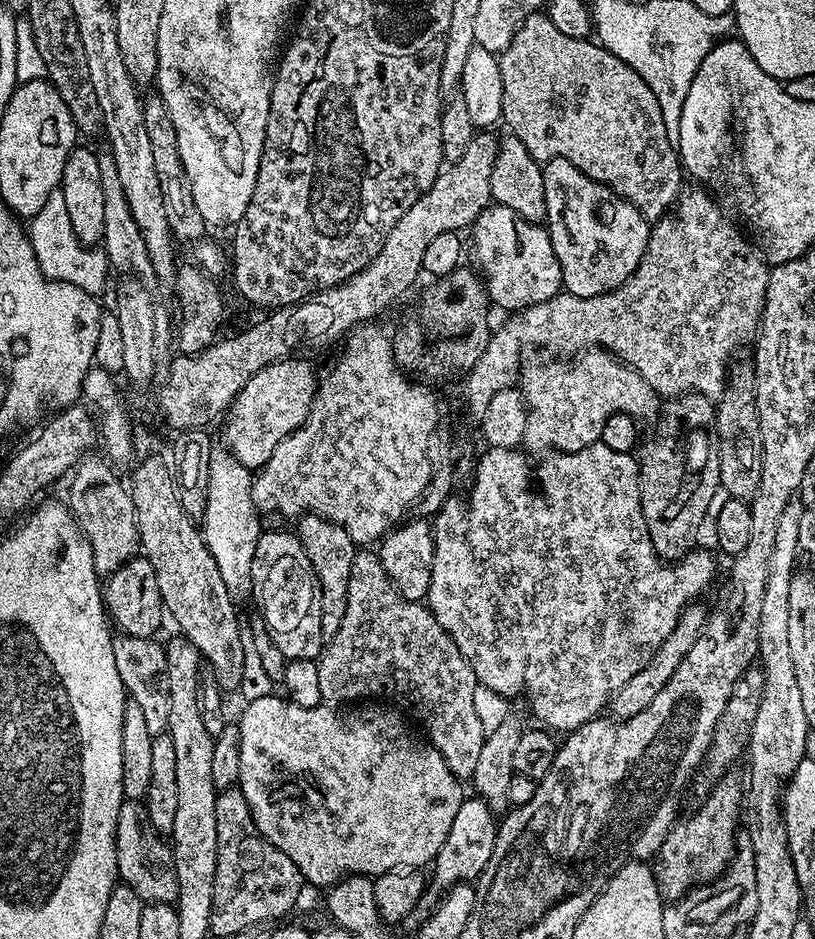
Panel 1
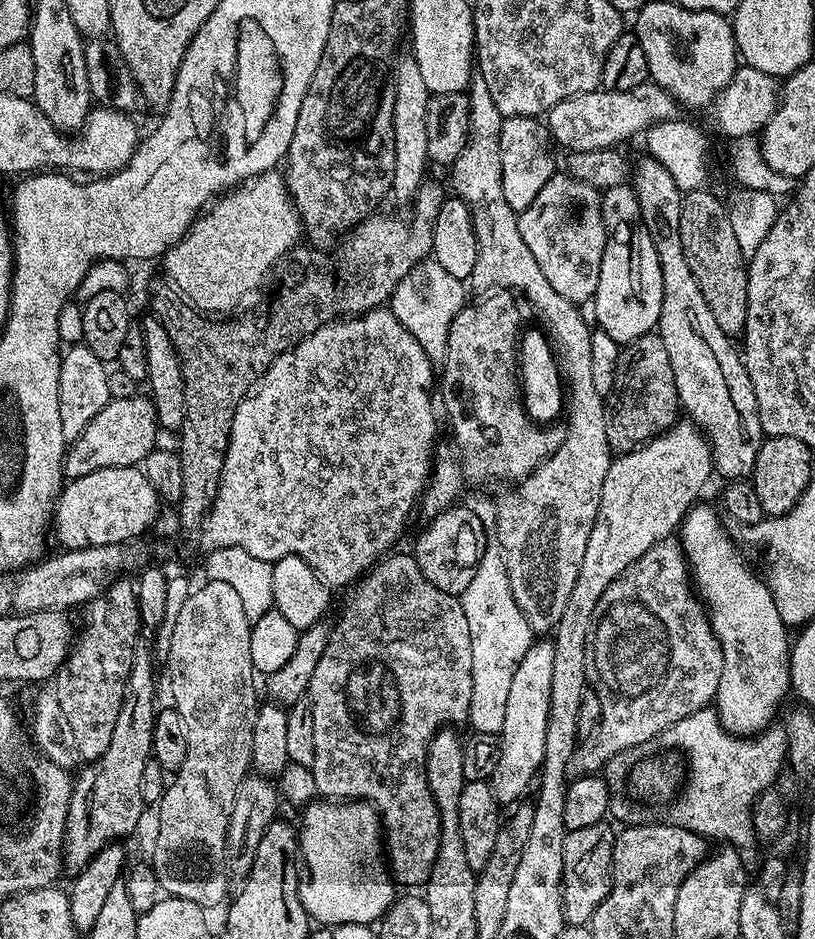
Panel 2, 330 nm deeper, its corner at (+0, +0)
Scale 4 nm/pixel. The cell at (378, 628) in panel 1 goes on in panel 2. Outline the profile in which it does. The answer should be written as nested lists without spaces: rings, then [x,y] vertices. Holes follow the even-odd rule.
[[[385,555],[351,589],[351,591],[353,590],[352,597],[349,598],[348,605],[341,610],[336,625],[334,623],[331,625],[326,650],[322,650],[322,654],[318,658],[318,666],[314,666],[314,674],[306,689],[306,696],[310,701],[312,725],[314,726],[314,762],[311,770],[314,774],[317,793],[321,797],[331,798],[336,802],[348,802],[353,799],[363,800],[364,803],[369,803],[376,809],[381,817],[384,829],[386,856],[389,860],[388,864],[393,879],[399,885],[402,883],[406,886],[417,886],[418,888],[427,883],[441,840],[440,815],[437,813],[436,803],[429,793],[429,786],[426,782],[426,754],[434,733],[451,724],[460,726],[461,723],[463,725],[468,719],[468,711],[472,705],[472,691],[474,690],[472,659],[470,658],[470,626],[466,623],[466,610],[462,610],[460,597],[451,596],[442,590],[438,590],[438,586],[434,586],[427,580],[418,566],[415,555],[392,555]]]

